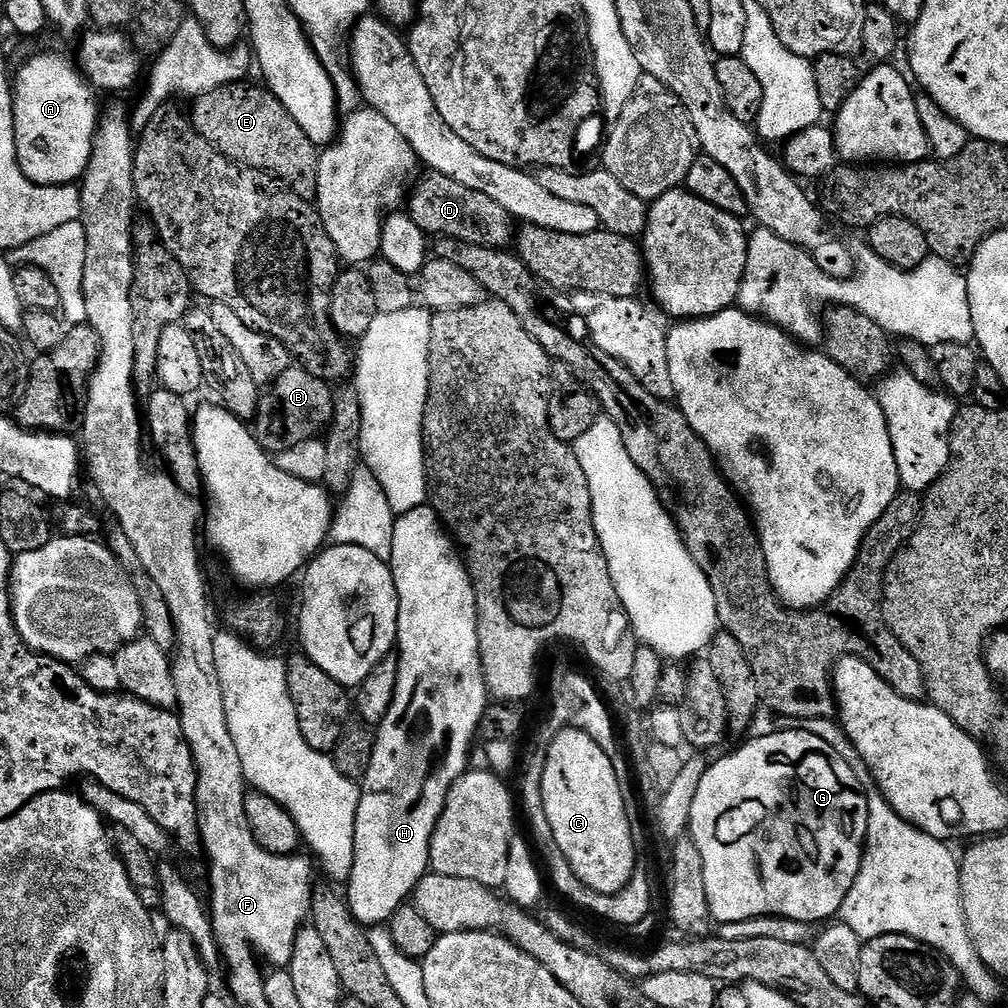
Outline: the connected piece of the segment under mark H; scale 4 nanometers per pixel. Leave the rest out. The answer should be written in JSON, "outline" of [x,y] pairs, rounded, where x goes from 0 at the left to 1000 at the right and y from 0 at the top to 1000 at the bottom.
{"outline":[[[428,502],[393,512],[387,563],[395,585],[392,637],[395,675],[387,704],[383,704],[383,712],[379,712],[371,726],[373,739],[367,752],[367,764],[359,775],[351,819],[351,859],[343,874],[345,902],[350,911],[362,919],[377,919],[388,914],[398,897],[412,885],[417,872],[426,868],[429,827],[451,774],[465,765],[468,733],[473,733],[476,713],[486,697],[476,656],[468,571],[453,541],[438,520],[437,511]]]}

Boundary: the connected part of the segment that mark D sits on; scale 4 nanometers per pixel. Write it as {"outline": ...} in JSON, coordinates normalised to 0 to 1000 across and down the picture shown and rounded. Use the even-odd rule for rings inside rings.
{"outline":[[[428,169],[420,173],[422,175],[418,174],[412,180],[404,195],[403,209],[426,236],[441,234],[447,238],[466,240],[470,244],[497,248],[503,247],[509,241],[510,215],[501,206],[494,204],[490,196],[482,196],[482,192],[466,188],[466,185],[458,185],[458,181],[442,177],[442,173],[435,173]]]}

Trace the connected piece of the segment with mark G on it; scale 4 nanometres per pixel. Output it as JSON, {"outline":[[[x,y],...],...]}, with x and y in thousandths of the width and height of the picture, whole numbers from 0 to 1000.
{"outline":[[[797,724],[766,726],[715,754],[707,753],[692,776],[683,816],[685,830],[696,849],[703,910],[710,917],[753,909],[778,909],[803,919],[809,913],[824,914],[843,887],[857,850],[861,792],[854,788],[853,778],[854,771],[823,736]]]}

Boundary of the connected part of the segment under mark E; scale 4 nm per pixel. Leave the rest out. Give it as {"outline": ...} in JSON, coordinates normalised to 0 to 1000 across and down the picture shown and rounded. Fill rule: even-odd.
{"outline":[[[250,81],[225,83],[216,89],[193,96],[189,100],[188,118],[194,131],[215,151],[244,167],[254,167],[281,179],[303,198],[313,196],[315,185],[315,144],[304,137],[304,129],[288,117],[284,105],[276,101],[265,86],[253,87]]]}

